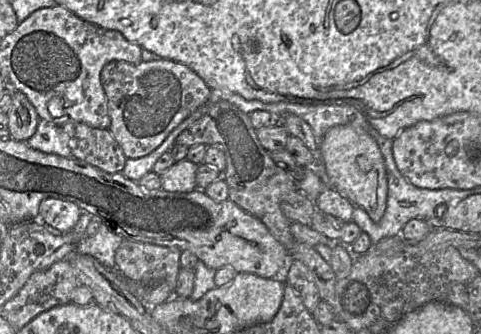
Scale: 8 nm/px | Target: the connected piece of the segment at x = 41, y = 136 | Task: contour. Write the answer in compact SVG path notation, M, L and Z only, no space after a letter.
M42 118L38 120L36 132L25 142L31 148L44 153L57 154L66 158L72 157L68 136L62 127Z

